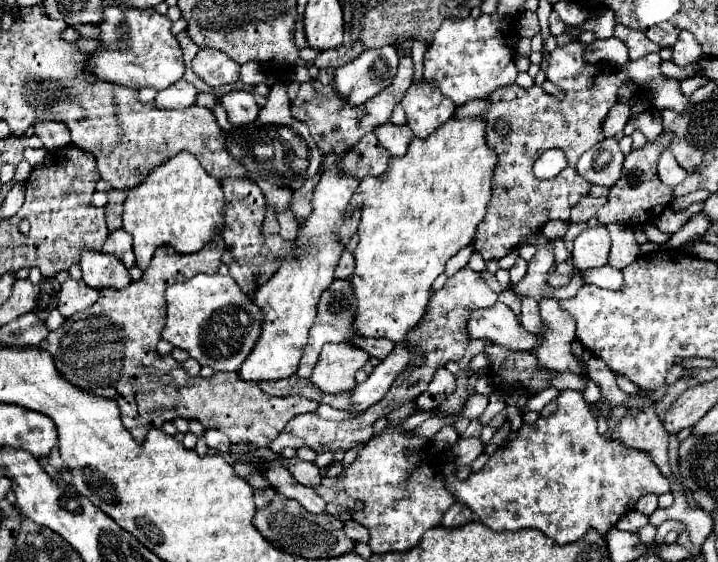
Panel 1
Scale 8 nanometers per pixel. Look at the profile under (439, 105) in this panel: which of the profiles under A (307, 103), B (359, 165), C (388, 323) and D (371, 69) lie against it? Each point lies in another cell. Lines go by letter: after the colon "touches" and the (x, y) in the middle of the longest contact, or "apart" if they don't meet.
A: touches (404, 94)
B: apart
C: touches (435, 129)
D: apart

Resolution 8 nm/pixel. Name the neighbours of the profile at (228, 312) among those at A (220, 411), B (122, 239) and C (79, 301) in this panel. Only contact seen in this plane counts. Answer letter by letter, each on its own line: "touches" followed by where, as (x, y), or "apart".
A: touches (172, 286)
B: apart
C: apart

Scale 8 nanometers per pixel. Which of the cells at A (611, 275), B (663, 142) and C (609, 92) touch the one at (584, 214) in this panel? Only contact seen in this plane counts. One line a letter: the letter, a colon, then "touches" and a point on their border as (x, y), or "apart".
A: apart
B: touches (601, 207)
C: touches (574, 206)

